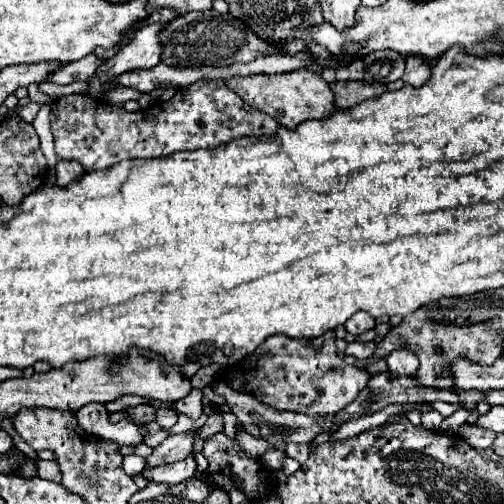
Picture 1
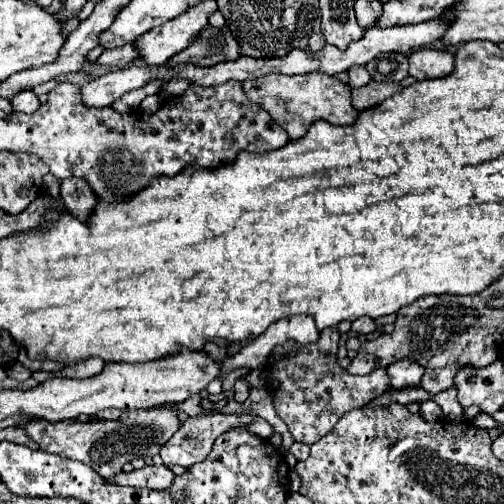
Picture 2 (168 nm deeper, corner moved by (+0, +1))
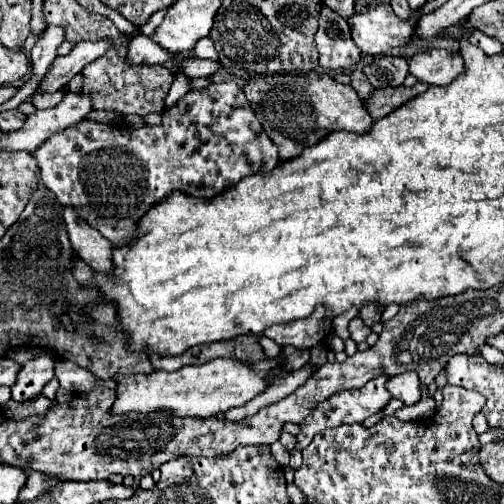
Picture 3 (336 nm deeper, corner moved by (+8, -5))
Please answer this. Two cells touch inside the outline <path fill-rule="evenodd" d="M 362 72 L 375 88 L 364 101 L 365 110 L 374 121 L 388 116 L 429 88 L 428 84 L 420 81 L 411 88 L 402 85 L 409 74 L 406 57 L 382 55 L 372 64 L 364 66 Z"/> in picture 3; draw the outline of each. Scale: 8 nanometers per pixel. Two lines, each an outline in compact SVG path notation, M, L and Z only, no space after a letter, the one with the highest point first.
M384 56L364 66L363 74L375 89L403 86L409 74L406 57Z
M418 81L411 88L399 86L374 89L364 101L365 110L374 121L384 118L399 106L403 106L408 100L424 93L428 88L428 84Z

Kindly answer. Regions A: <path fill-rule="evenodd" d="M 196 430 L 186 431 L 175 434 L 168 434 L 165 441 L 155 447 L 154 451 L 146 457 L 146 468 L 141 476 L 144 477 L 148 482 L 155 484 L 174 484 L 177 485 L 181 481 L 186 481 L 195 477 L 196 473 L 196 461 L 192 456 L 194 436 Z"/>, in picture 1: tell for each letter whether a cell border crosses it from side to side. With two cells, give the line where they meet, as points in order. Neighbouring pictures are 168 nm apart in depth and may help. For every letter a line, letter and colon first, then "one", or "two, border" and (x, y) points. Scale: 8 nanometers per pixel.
A: two, border (191, 455), (172, 463), (146, 468)

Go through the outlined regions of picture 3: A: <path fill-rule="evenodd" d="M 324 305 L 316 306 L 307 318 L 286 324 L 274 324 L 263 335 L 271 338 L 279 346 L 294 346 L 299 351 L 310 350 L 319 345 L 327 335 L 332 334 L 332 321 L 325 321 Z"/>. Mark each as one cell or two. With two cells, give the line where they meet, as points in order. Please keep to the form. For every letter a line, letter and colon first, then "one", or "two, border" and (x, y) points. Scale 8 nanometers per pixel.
A: one

